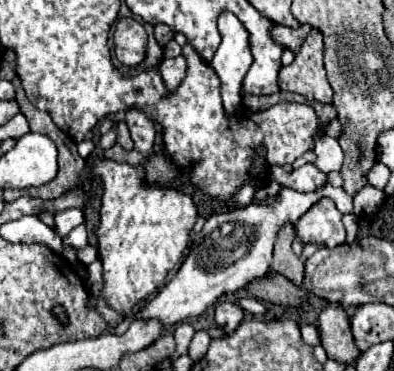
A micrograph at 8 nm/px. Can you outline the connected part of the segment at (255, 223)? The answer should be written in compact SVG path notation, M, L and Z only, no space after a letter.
M283 187L273 205L247 205L243 209L233 209L227 213L211 215L203 229L195 233L191 241L189 255L175 273L175 277L135 315L125 317L115 329L115 335L123 335L133 319L157 317L163 325L175 325L185 319L201 315L209 305L213 305L223 293L235 293L247 287L251 281L263 277L271 265L273 243L279 227L283 223L295 223L317 199L329 197L341 213L353 213L353 199L343 191L343 187L323 187L313 193L299 193L295 189Z

